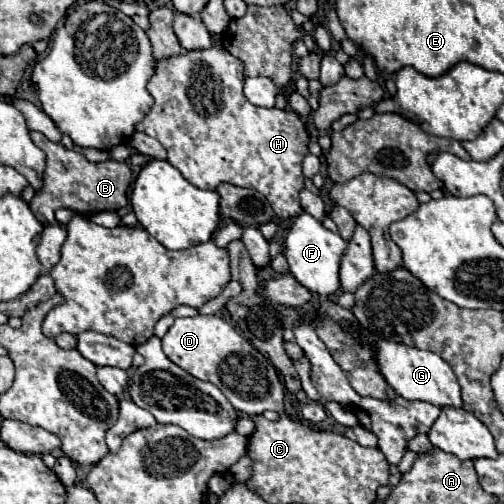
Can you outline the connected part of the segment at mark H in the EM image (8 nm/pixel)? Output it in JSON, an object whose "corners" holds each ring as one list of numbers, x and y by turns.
{"corners":[[220,42,206,50,188,50,184,54,160,58,154,76,148,82,148,92,154,96,154,106,142,122,136,124,138,132,156,138,168,152,168,162,186,176,194,186,214,190,218,184,228,182,242,188,254,188,264,194,276,216,294,218,302,212,300,190,304,188,302,160,308,154,308,134,304,122,296,112,278,108,258,108,250,104,242,92,244,64]]}

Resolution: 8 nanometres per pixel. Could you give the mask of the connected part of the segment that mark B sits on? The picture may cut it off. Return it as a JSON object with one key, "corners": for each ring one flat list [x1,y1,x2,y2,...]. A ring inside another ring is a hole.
{"corners":[[30,132,34,144,46,152,46,170,42,190,30,200,30,210,42,224,56,224,54,212,58,208,70,208,80,214,96,214,104,210,118,210,128,204,126,190,132,182,132,170,126,162,106,160,106,162,88,162,84,154,68,150,62,142,50,142,40,132]]}

